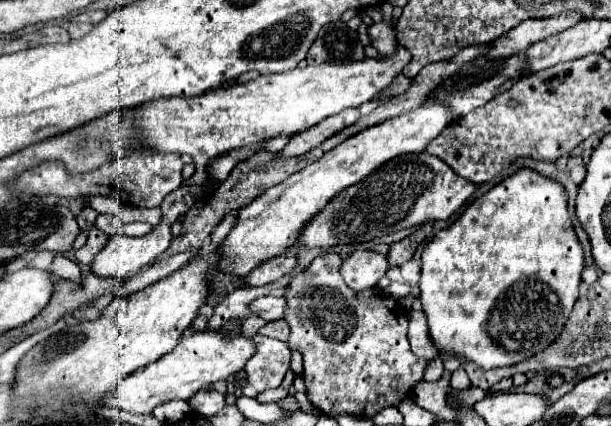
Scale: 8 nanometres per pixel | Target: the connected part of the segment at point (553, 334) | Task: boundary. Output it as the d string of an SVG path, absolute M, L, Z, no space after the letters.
M529 168L519 170L513 176L505 178L501 184L497 184L493 190L489 190L487 194L477 198L473 204L469 204L469 208L461 214L461 218L457 222L453 222L449 228L437 232L435 238L425 246L425 250L421 254L421 280L419 280L419 290L421 292L419 292L419 300L421 300L421 308L427 316L429 338L441 354L465 358L469 362L475 362L483 370L519 364L525 358L531 358L531 356L543 352L561 334L561 330L563 330L563 326L565 326L565 322L567 322L567 318L573 310L573 304L577 302L583 266L585 266L583 248L577 240L575 228L573 228L573 224L569 220L569 214L567 214L567 192L565 192L565 188L559 182L555 182L551 178L545 178L545 176L541 176L541 174L537 174Z

